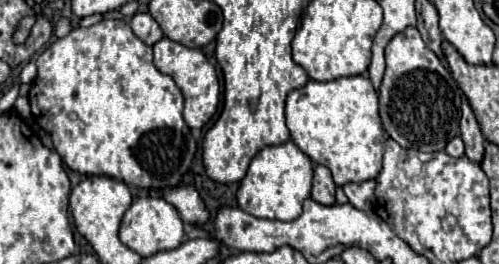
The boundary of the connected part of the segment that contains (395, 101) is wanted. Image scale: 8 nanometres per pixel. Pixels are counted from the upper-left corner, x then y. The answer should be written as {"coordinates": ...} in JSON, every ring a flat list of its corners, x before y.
{"coordinates":[[416,28,396,34,386,46,386,72,380,84,380,118,384,130,402,148,438,152,458,136,462,90,442,60,426,46]]}

